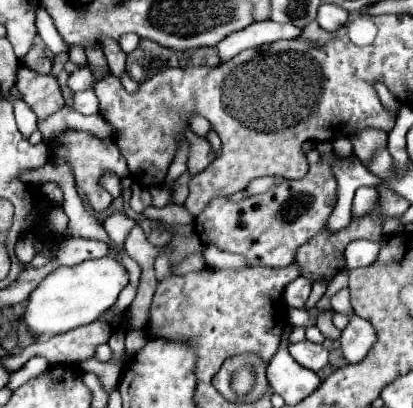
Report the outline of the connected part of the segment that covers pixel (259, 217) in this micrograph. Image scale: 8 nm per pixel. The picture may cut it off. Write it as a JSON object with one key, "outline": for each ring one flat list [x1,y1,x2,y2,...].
{"outline":[[334,151,326,153,318,163,310,165,302,179,284,179,266,193,238,203,226,197,216,197,194,221,198,237,204,243,214,243,222,251,246,255,250,267,292,265,298,247,308,243,308,239,326,227,336,205,336,177,332,173,334,159,340,159]]}

